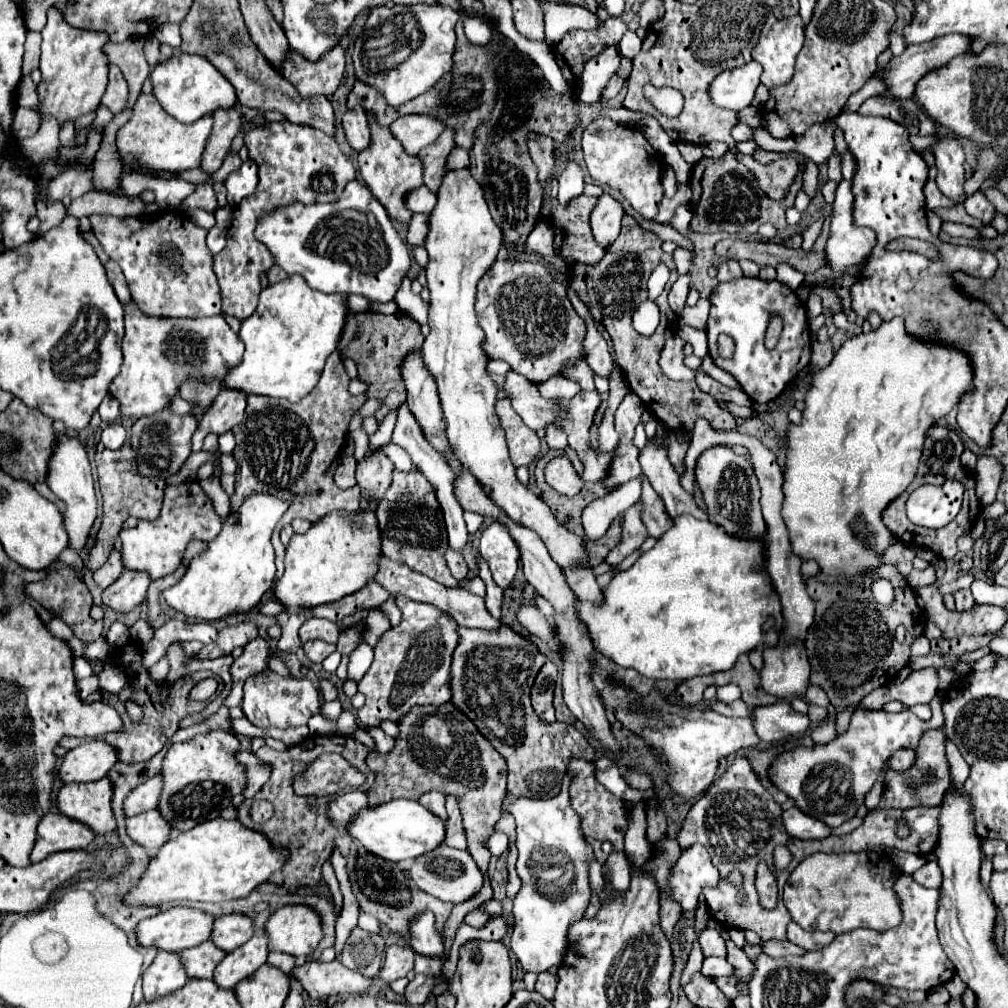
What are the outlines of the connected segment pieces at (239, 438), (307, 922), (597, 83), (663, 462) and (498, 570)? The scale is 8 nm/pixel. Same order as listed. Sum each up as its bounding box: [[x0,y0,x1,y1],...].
[[230,350,366,594],[266,906,322,958],[578,42,622,104],[640,444,708,520],[478,522,518,588]]

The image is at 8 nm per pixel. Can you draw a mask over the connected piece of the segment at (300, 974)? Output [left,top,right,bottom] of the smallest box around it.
[292,960,372,1000]

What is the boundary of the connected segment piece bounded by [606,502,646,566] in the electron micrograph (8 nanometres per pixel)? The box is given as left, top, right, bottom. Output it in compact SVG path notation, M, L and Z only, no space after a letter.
M638 502L632 508L628 508L622 518L624 518L624 528L622 528L622 540L620 544L606 556L606 562L610 566L620 564L626 556L630 556L634 550L638 550L642 546L642 542L646 540L646 528L642 522L642 508L644 504Z

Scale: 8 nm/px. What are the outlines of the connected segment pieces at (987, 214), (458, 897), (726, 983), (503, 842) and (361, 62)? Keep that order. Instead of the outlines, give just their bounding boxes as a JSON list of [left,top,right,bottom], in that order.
[[964,190,996,224],[408,844,482,904],[712,978,748,1000],[486,832,508,856],[352,4,460,106]]

